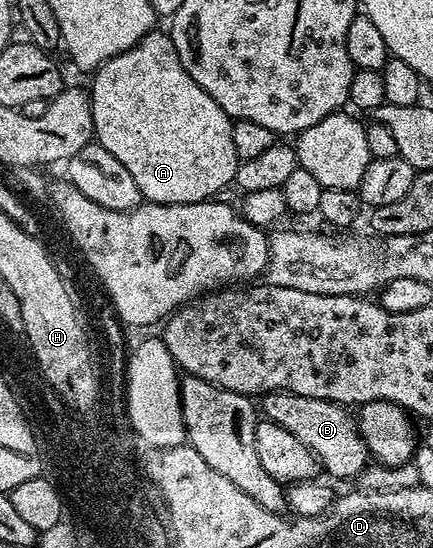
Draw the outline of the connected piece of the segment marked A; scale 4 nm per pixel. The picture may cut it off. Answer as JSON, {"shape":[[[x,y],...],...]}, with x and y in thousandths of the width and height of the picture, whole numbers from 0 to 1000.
{"shape":[[[342,58],[314,82],[291,93],[282,93],[282,100],[254,108],[245,117],[219,128],[215,141],[222,142],[212,148],[208,175],[212,181],[212,208],[217,210],[219,255],[236,268],[245,268],[245,276],[254,276],[254,283],[263,283],[263,290],[273,290],[273,297],[282,297],[282,305],[291,305],[291,312],[300,312],[309,334],[319,334],[319,349],[335,369],[356,374],[457,370],[460,367],[478,367],[515,354],[508,350],[524,338],[533,339],[543,332],[550,288],[540,276],[538,215],[527,214],[522,203],[513,203],[513,195],[503,195],[503,188],[494,188],[494,181],[485,181],[485,173],[476,173],[476,166],[467,166],[467,159],[457,159],[457,151],[448,151],[448,144],[439,144],[430,122],[420,122],[420,108],[411,108],[411,93],[386,58]]]}

